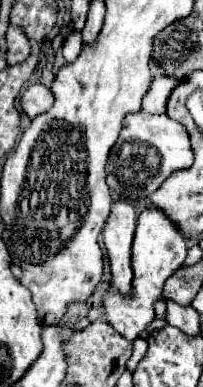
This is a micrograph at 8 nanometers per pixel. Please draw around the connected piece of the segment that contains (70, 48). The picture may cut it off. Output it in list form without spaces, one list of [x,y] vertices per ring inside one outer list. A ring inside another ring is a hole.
[[[74,31],[68,35],[64,47],[62,47],[62,53],[64,53],[64,59],[68,63],[72,63],[78,55],[80,55],[80,49],[82,49],[82,33],[80,31]]]

